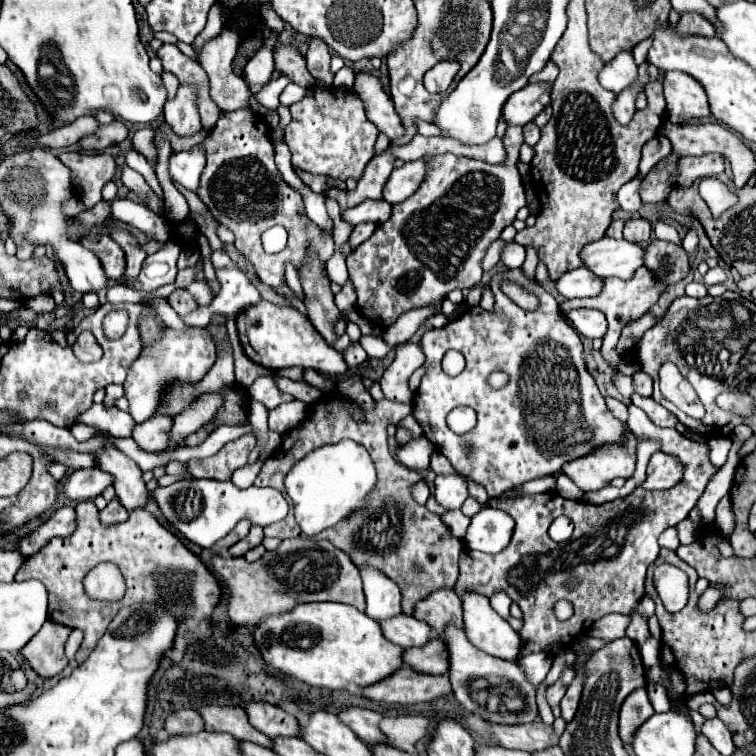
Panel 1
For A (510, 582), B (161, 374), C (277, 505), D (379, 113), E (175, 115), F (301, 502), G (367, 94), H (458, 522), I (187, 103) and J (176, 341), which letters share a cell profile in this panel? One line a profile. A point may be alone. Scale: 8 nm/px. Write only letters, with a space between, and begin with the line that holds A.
A
B J
C
D G
E I
F
H

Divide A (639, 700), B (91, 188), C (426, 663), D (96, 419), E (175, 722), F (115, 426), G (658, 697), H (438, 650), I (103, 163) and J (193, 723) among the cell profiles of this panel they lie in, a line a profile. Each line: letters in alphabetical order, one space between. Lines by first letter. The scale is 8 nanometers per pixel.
A
B I
C H
D F
E J
G

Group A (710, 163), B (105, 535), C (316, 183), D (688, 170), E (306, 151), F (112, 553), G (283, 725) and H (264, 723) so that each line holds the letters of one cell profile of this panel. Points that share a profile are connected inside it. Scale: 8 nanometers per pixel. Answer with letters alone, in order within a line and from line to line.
A D
B F
C
E
G H

